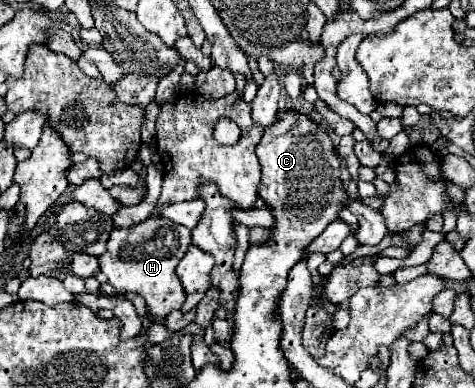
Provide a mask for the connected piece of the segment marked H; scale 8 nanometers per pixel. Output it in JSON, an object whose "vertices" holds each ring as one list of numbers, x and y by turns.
{"vertices":[[149,217,143,223,117,229,107,241,107,251,99,257,101,271,107,275,107,281,117,291,131,291,145,299,147,309,155,317,165,317,169,311,181,309,185,301,185,291,181,287,179,277,175,275,175,267,191,245,191,231,171,223,165,217]]}

